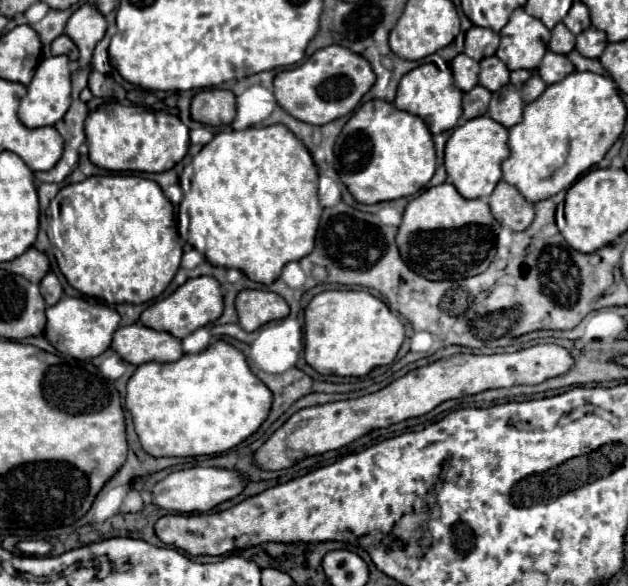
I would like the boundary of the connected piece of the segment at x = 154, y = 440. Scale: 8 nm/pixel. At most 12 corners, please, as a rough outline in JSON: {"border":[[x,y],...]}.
{"border":[[226,341],[144,363],[126,407],[152,457],[224,453],[270,389]]}

